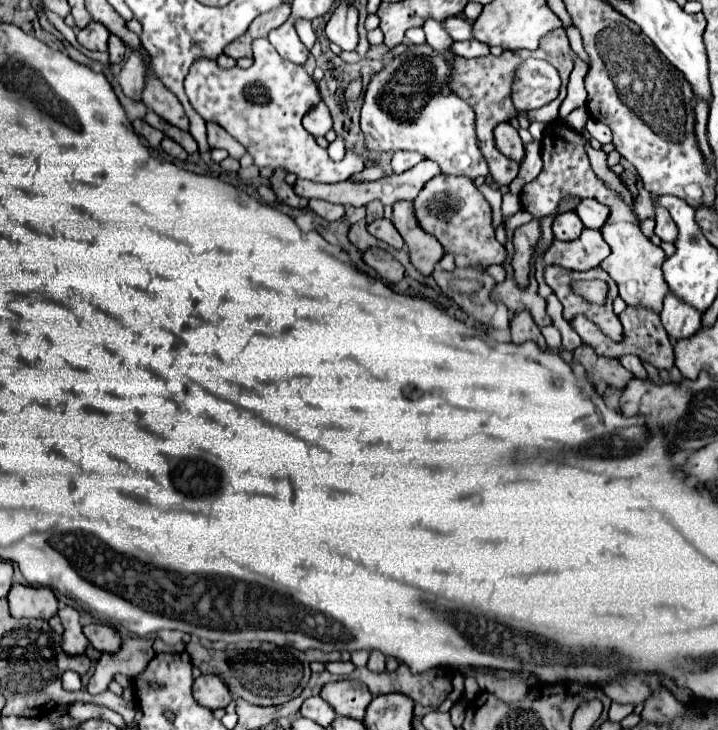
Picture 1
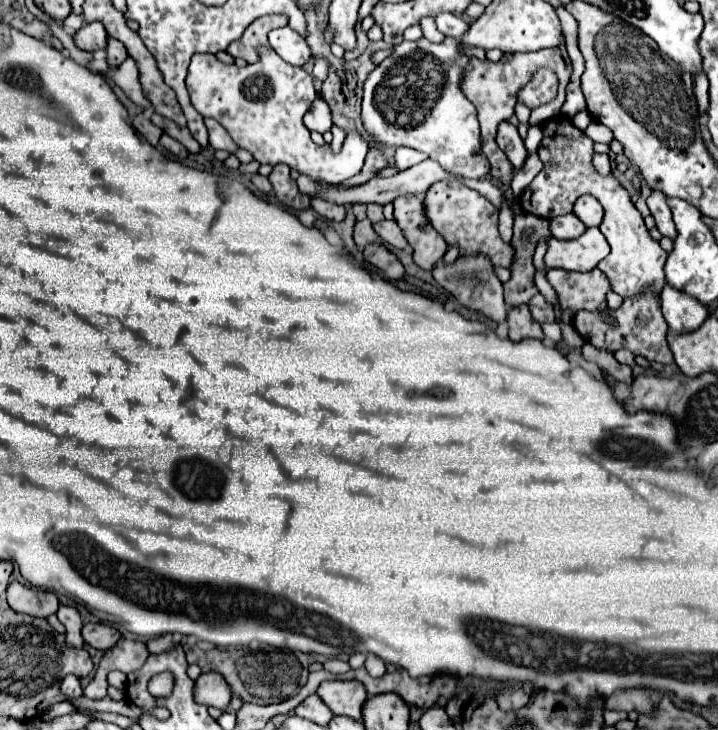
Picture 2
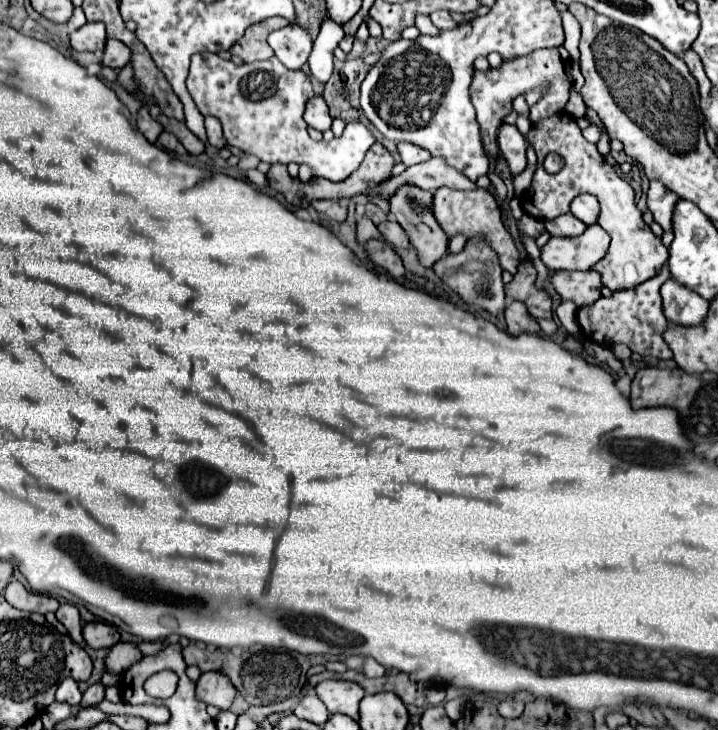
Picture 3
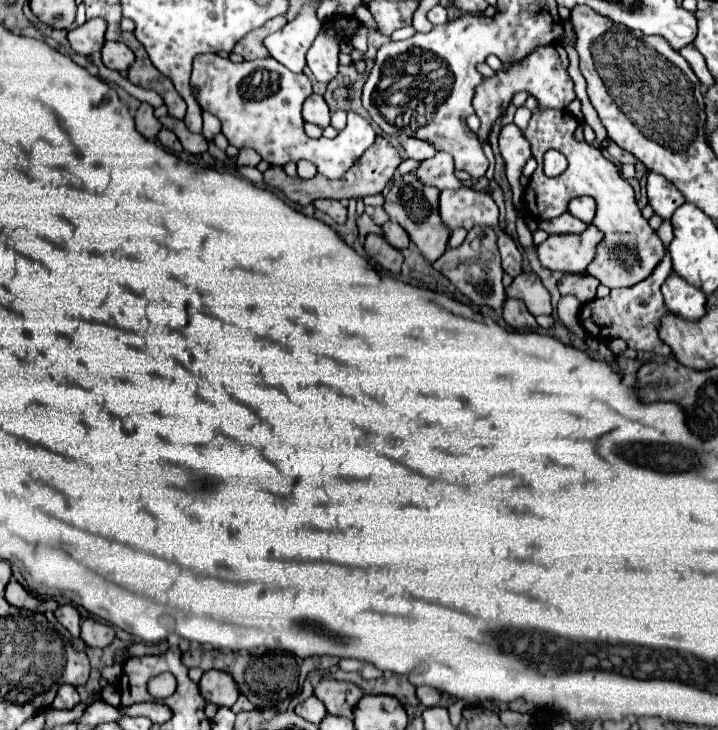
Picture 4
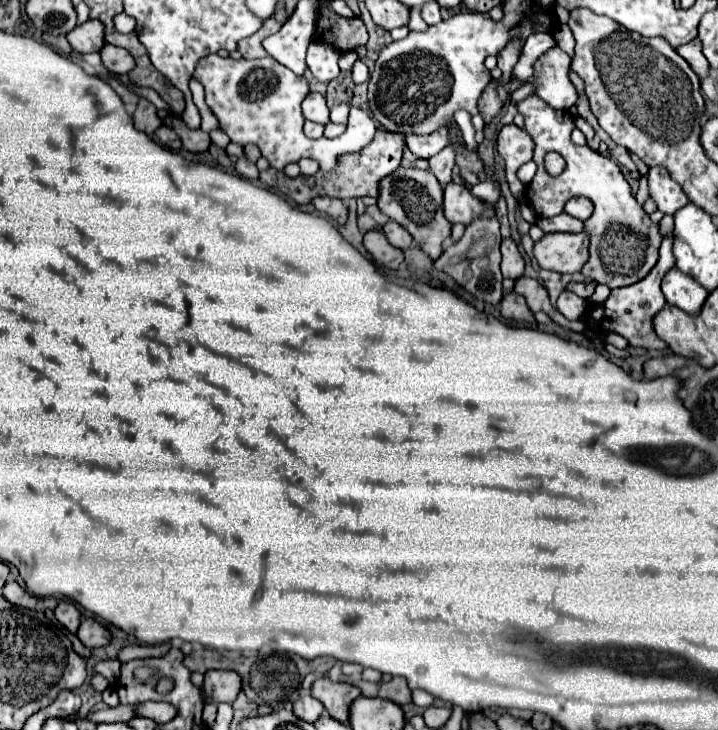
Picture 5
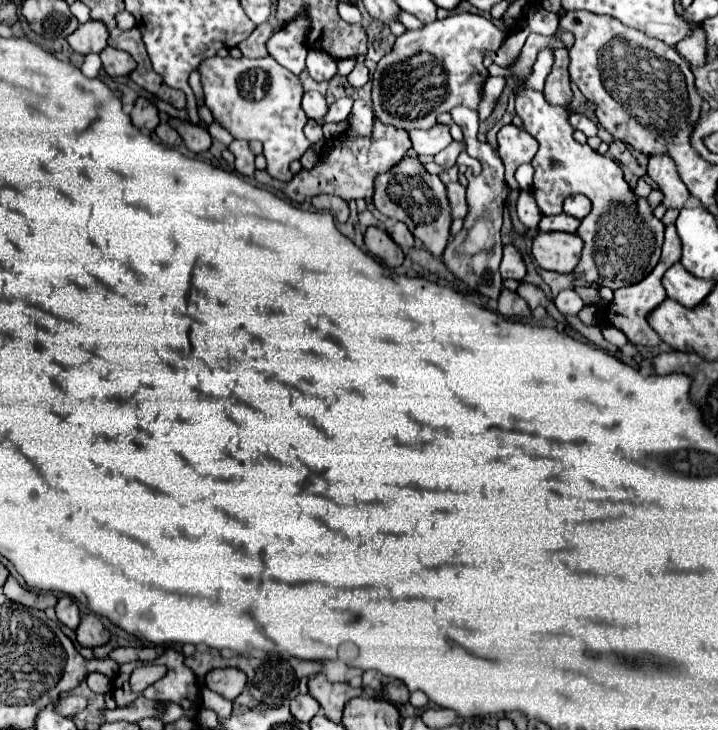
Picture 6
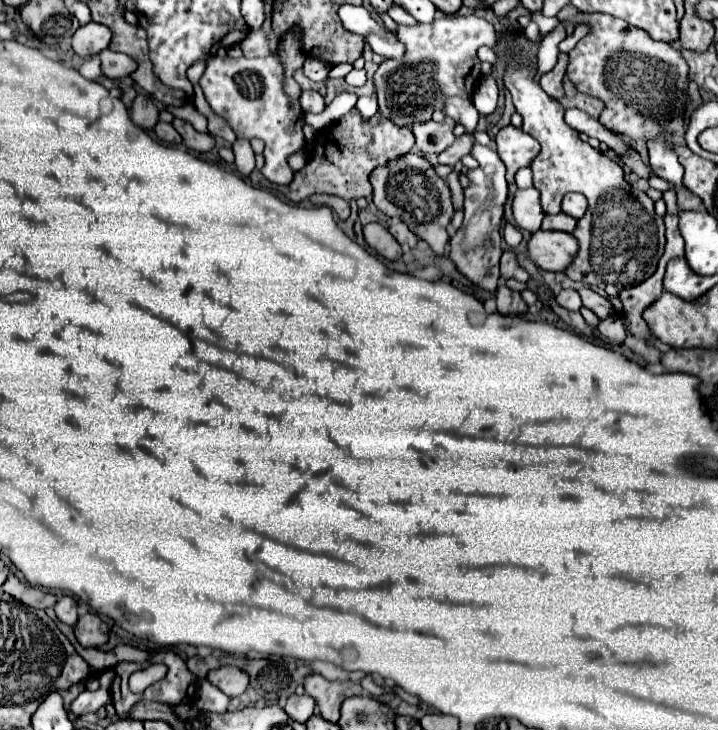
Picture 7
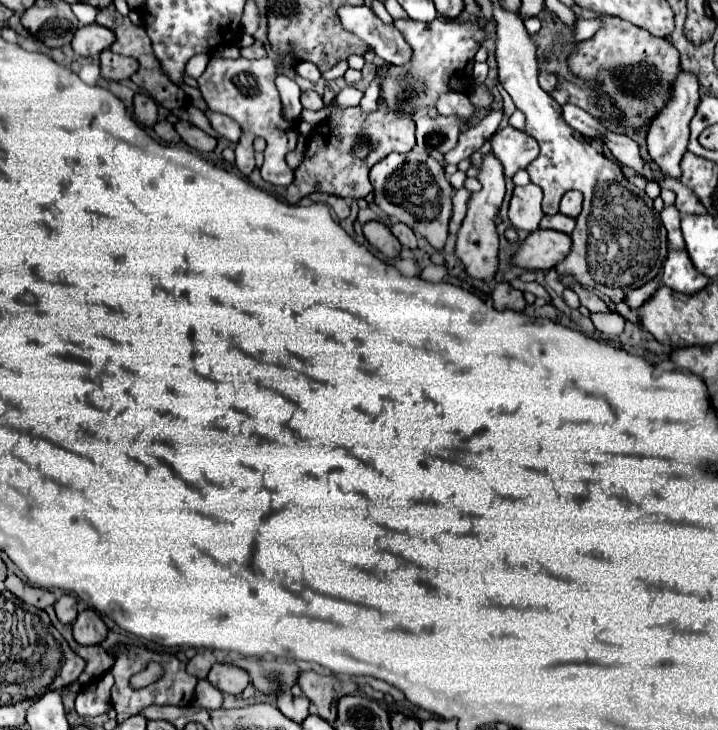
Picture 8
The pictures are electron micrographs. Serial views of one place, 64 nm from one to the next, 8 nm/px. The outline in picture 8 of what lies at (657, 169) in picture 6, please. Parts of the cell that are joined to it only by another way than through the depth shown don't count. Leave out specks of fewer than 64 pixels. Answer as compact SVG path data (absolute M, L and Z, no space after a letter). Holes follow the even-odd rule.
M686 70L680 72L680 76L678 76L678 80L674 84L672 98L668 100L664 110L658 114L658 118L652 122L648 138L646 138L652 162L656 162L660 172L670 176L670 178L680 178L682 176L680 160L682 160L682 154L686 152L686 146L688 146L688 134L690 134L688 132L688 122L692 120L692 116L694 116L694 112L698 108L698 102L700 102L698 88L700 88L700 84L698 84L694 74L690 74Z

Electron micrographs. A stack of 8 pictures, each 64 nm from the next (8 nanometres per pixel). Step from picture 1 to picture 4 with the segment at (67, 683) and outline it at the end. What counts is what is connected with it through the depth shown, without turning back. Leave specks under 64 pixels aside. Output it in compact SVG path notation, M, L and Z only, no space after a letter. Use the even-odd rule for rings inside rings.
M62 684L56 698L54 698L54 708L74 708L80 702L80 696L72 684Z

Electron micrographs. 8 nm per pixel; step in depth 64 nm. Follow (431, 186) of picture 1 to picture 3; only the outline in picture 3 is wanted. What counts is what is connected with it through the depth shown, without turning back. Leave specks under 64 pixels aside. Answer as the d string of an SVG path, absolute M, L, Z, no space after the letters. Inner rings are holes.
M438 188L434 190L432 196L432 212L436 222L440 224L440 228L444 228L448 238L454 238L456 234L464 234L468 240L472 236L484 236L486 244L490 244L490 248L498 254L500 266L504 270L508 270L510 274L516 272L518 264L520 264L520 252L514 246L512 236L506 232L504 224L502 224L502 212L498 206L498 220L496 220L496 200L490 192L478 188L478 190L452 190L452 188Z

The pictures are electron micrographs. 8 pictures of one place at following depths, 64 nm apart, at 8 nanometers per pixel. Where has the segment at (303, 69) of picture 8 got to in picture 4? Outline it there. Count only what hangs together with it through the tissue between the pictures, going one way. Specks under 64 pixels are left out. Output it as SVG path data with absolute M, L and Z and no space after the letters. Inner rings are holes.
M324 26L306 54L308 68L318 82L330 82L338 74L338 46L340 34L334 28Z

